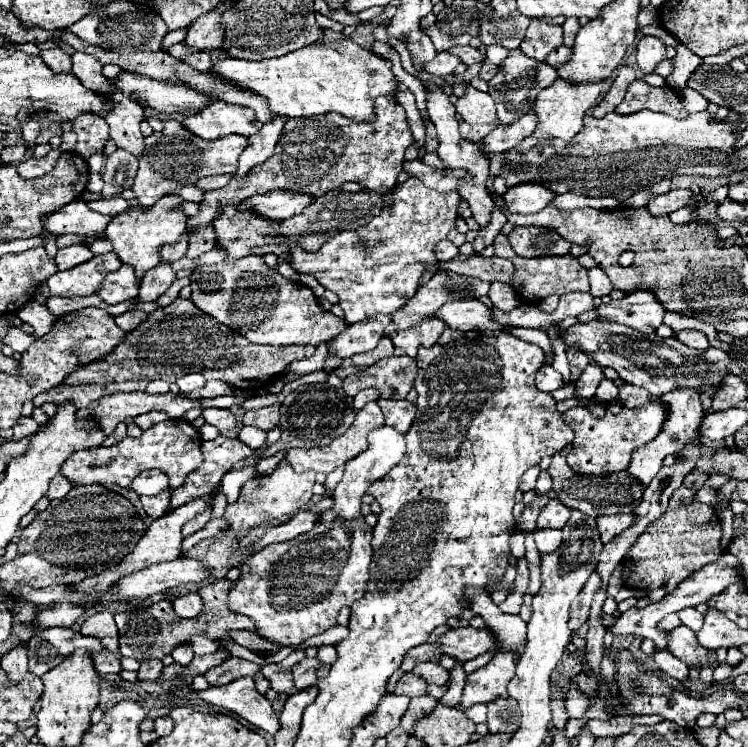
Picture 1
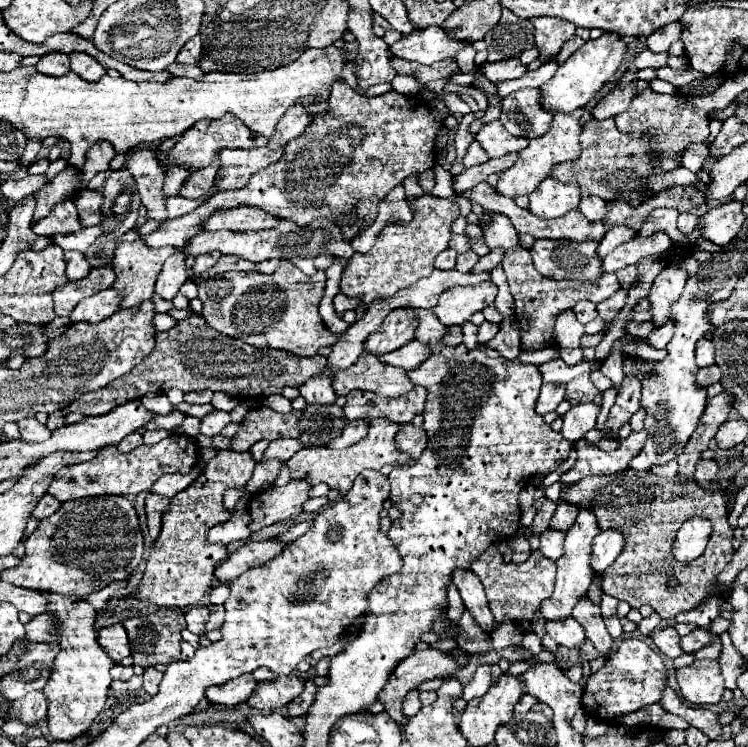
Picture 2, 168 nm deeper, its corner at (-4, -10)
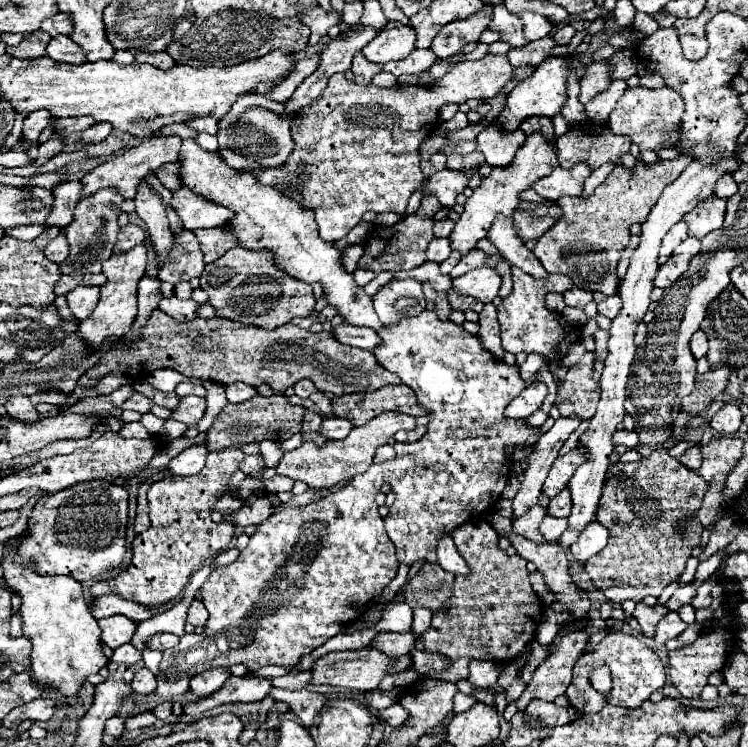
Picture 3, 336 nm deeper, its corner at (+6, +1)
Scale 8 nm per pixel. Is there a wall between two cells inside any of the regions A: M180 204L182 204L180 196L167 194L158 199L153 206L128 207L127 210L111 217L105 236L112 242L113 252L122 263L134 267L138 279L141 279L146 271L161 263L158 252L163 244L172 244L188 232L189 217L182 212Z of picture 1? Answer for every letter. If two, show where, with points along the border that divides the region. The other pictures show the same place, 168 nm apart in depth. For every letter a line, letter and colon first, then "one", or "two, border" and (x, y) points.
A: one

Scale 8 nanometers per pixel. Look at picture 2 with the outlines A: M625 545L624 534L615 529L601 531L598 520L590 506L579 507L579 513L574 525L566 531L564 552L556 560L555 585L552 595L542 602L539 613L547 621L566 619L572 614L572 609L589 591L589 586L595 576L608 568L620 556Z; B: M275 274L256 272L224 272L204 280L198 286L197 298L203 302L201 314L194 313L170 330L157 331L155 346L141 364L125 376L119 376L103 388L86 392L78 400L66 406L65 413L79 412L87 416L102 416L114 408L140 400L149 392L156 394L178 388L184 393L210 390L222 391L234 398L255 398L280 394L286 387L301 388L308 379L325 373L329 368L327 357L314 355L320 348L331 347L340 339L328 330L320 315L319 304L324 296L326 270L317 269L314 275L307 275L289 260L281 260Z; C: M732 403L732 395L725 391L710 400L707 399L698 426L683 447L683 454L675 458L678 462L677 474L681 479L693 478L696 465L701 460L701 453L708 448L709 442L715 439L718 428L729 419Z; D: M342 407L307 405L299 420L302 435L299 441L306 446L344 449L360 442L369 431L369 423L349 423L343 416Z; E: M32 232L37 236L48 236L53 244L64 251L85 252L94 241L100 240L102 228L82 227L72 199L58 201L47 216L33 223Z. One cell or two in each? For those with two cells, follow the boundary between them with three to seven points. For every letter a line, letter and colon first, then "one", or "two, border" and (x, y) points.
A: two, border (600, 530), (591, 540), (590, 548), (589, 567), (596, 574)
B: two, border (200, 315), (215, 330), (244, 339), (257, 347), (313, 356)
C: one
D: two, border (348, 422), (336, 436), (332, 437), (325, 444), (326, 446)
E: two, border (83, 227), (69, 233), (53, 233), (49, 236)

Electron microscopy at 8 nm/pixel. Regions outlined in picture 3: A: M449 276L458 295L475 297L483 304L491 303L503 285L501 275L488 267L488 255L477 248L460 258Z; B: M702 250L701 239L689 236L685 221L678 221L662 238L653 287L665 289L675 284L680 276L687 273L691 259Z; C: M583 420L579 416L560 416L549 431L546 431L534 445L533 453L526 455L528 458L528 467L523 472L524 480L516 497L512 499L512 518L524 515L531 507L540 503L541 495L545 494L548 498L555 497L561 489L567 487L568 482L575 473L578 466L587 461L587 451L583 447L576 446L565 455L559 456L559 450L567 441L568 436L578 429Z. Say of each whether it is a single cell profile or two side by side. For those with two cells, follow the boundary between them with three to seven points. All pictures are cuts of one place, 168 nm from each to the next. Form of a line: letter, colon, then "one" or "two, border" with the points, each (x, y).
A: two, border (487, 266), (472, 268), (459, 276), (451, 278)
B: two, border (689, 236), (673, 249), (664, 262), (659, 264)
C: two, border (558, 455), (549, 466), (543, 480), (541, 487), (543, 493)

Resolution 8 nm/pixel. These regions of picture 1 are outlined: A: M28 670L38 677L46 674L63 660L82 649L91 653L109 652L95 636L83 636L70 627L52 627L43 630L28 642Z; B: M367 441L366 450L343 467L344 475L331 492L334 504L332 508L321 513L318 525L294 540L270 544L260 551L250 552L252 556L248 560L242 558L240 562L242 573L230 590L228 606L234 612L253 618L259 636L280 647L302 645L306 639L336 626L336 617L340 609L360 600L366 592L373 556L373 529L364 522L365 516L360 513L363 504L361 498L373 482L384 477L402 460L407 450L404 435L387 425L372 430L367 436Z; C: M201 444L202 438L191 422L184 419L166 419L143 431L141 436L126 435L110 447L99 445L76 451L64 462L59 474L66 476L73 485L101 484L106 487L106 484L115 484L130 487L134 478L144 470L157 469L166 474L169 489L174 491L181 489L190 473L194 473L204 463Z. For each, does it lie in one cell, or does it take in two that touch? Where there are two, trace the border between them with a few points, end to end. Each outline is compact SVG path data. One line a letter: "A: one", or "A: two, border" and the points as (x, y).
A: one
B: one
C: one

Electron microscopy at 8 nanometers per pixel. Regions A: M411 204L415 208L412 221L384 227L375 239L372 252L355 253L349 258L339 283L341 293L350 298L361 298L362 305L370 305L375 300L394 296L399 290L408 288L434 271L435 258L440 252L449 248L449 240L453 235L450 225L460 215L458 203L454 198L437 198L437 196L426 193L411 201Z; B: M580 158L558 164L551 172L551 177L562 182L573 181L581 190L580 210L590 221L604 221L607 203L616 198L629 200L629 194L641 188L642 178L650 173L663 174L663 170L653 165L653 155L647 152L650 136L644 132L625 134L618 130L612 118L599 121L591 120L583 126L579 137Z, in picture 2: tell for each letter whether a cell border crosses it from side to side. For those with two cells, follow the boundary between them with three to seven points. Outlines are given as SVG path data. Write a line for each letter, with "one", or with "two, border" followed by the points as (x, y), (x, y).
A: one
B: two, border (581, 197), (594, 195), (601, 197), (607, 202)

